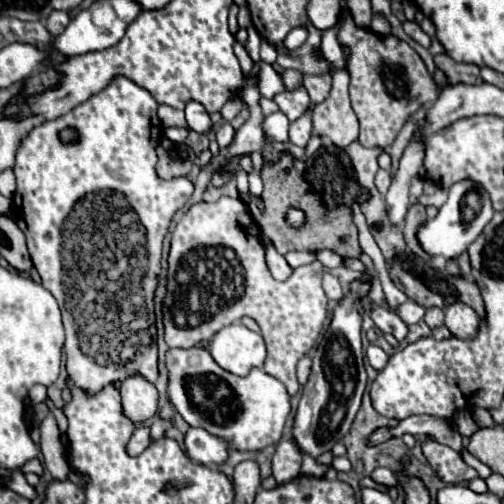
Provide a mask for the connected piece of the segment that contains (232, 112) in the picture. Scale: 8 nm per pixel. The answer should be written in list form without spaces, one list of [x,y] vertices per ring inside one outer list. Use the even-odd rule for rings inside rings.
[[[233,96],[225,106],[223,106],[223,110],[221,110],[221,116],[225,118],[225,120],[233,120],[239,112],[241,112],[241,108],[243,108],[243,104],[241,104],[241,98],[239,96]]]

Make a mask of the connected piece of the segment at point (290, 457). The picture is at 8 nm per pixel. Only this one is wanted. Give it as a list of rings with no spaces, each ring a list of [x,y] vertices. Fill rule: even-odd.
[[[291,438],[281,440],[273,456],[273,478],[277,480],[277,484],[283,484],[299,476],[299,470],[301,470],[301,452],[297,450],[295,442]]]

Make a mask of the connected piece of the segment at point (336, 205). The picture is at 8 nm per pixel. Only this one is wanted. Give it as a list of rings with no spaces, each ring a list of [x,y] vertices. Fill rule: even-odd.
[[[325,144],[321,146],[309,160],[295,160],[289,152],[285,152],[277,162],[265,164],[261,170],[261,180],[263,180],[263,218],[261,218],[261,234],[265,234],[273,246],[277,248],[279,254],[285,254],[289,250],[309,250],[309,252],[319,252],[319,250],[333,250],[341,258],[359,258],[361,256],[361,246],[359,246],[359,230],[353,222],[351,214],[351,202],[363,204],[369,198],[369,190],[363,188],[357,180],[353,162],[345,150],[339,150],[335,144]],[[289,208],[297,208],[305,214],[305,222],[299,228],[293,228],[287,224],[285,216]]]

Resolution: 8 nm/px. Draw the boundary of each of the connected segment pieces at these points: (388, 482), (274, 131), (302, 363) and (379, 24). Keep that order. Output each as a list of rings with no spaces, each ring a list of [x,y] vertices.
[[[377,467],[373,472],[371,472],[371,478],[375,480],[378,484],[389,486],[396,486],[397,480],[392,472],[392,470],[386,467]]]
[[[275,112],[271,116],[265,116],[265,130],[275,142],[285,142],[287,140],[287,128],[289,128],[289,118],[283,112]]]
[[[303,356],[297,364],[297,378],[299,378],[299,384],[305,384],[307,378],[309,378],[309,372],[311,372],[311,358],[309,356]]]
[[[375,14],[373,22],[371,22],[371,30],[377,32],[377,34],[381,34],[381,36],[387,36],[389,30],[391,30],[391,26],[389,26],[389,22],[381,14]]]

